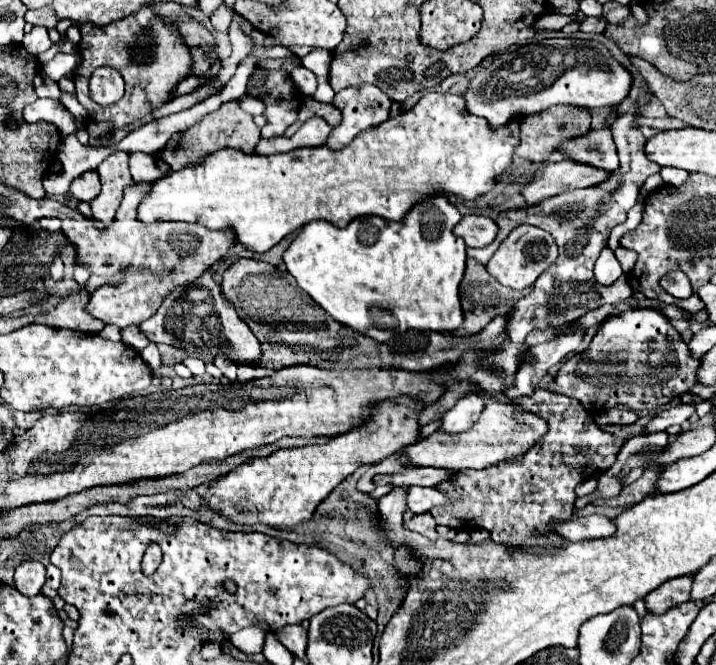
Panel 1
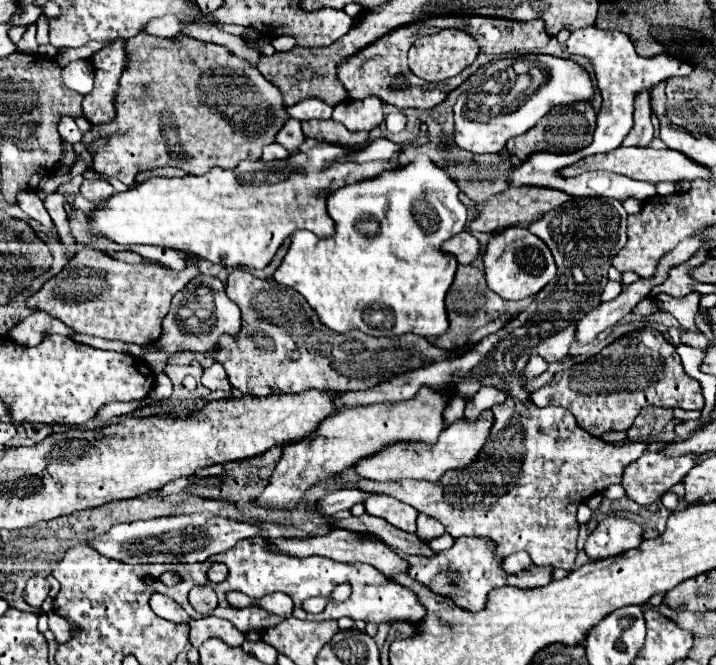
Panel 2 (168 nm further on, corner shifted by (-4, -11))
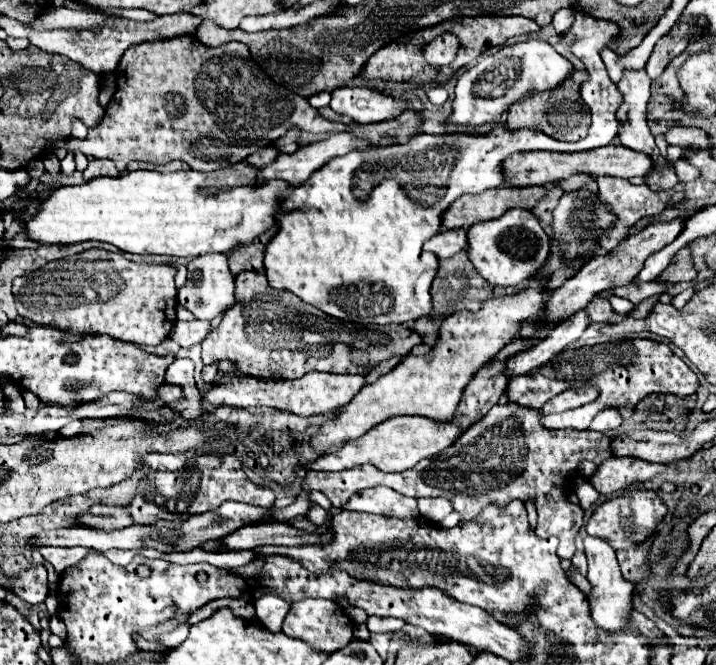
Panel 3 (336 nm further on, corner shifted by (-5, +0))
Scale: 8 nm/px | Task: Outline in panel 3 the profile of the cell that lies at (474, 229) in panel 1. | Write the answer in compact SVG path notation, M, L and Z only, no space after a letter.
M443 230L443 232L437 232L431 240L427 240L423 244L423 250L433 252L435 256L439 256L439 260L451 258L453 254L457 254L463 248L467 248L467 232L465 230Z

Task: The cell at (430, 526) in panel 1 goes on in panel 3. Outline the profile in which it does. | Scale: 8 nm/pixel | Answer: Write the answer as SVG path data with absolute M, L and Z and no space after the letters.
M419 498L419 512L431 522L441 522L447 514L451 514L453 504L447 498Z

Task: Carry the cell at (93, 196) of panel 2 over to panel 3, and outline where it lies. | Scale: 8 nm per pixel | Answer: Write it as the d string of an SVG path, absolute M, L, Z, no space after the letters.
M91 160L87 170L83 172L85 180L91 180L95 176L119 176L121 172L115 168L115 164L111 164L111 160Z

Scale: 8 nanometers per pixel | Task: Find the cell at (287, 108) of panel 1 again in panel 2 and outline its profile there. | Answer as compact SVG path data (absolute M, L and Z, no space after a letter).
M270 143L270 145L266 145L264 147L264 155L262 155L262 159L264 161L274 161L274 159L286 159L290 153L282 147L282 145L278 145L278 143Z

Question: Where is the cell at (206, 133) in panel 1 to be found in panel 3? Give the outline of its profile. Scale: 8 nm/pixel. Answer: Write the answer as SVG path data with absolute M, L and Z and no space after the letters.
M177 36L157 42L135 44L123 54L119 66L115 68L115 78L117 78L117 90L99 126L91 128L85 140L67 138L53 142L53 148L65 148L69 152L79 150L85 156L93 158L109 158L115 162L119 172L125 172L125 166L131 160L147 160L153 164L183 160L191 166L191 170L213 172L245 160L251 152L269 146L291 128L299 128L301 132L347 132L361 140L371 140L373 144L379 144L383 136L407 142L411 134L419 130L421 124L425 122L425 116L419 110L409 110L395 120L381 124L367 124L367 126L361 126L357 122L341 124L325 120L315 108L309 106L307 98L297 96L295 92L275 84L251 58L247 46L239 42L229 42L219 48L209 48L201 44L195 36Z

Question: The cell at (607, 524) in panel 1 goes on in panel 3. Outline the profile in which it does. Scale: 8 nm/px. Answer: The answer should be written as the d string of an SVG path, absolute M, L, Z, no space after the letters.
M637 490L637 492L625 492L617 498L605 500L589 518L585 530L589 536L605 540L613 550L627 550L631 546L637 546L653 536L659 522L665 518L667 506L665 502L651 490Z

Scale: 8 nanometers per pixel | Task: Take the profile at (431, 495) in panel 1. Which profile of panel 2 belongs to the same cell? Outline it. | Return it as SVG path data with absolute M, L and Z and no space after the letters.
M388 495L370 497L370 499L366 499L364 507L366 507L366 511L370 515L382 517L388 523L392 523L394 527L402 529L402 531L408 531L408 533L414 533L416 531L418 511L414 511L414 507L402 503L402 501L394 499L394 497L388 497Z

